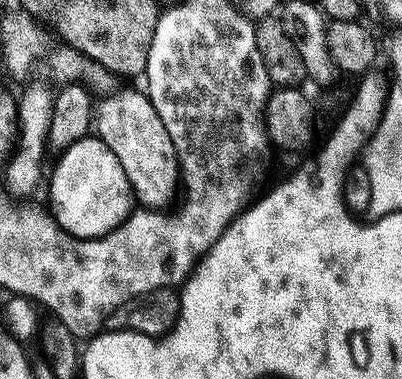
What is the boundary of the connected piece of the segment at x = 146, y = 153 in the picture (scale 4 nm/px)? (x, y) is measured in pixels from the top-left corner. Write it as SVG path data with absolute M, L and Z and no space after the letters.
M122 91L119 95L110 93L105 96L106 99L96 107L96 135L101 139L104 145L108 145L108 149L112 149L112 153L116 153L116 157L120 161L120 165L124 165L124 173L130 182L130 190L133 191L135 200L143 208L146 209L166 209L170 202L174 199L174 194L178 191L178 161L180 154L174 147L171 137L168 135L167 129L164 129L164 121L160 121L157 116L156 109L150 104L145 94L134 91Z

